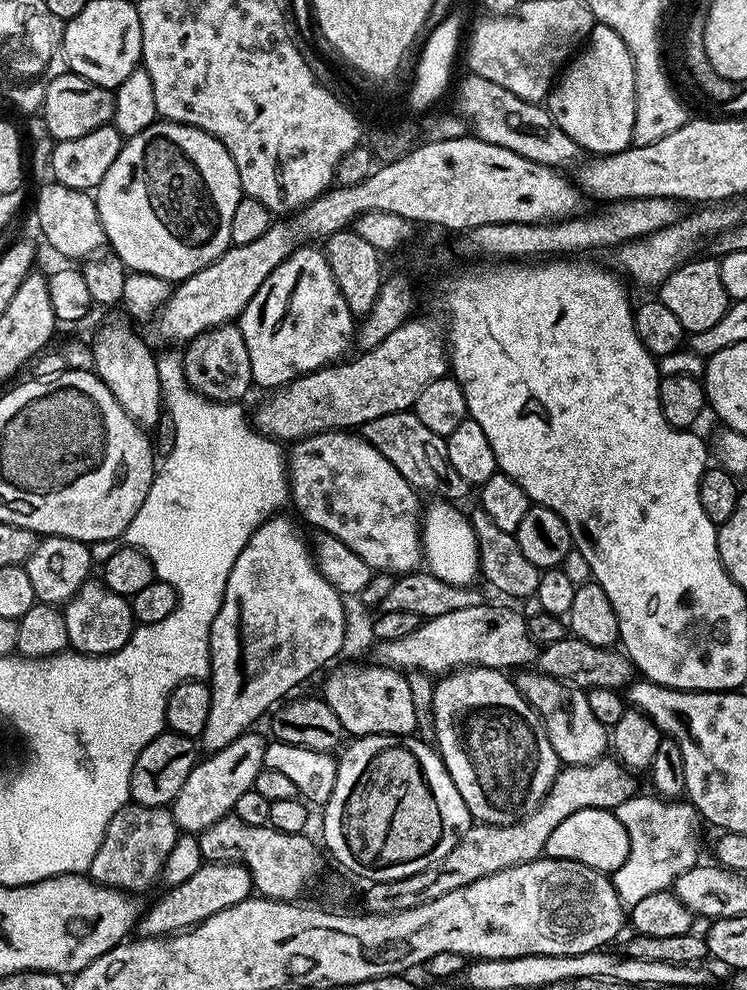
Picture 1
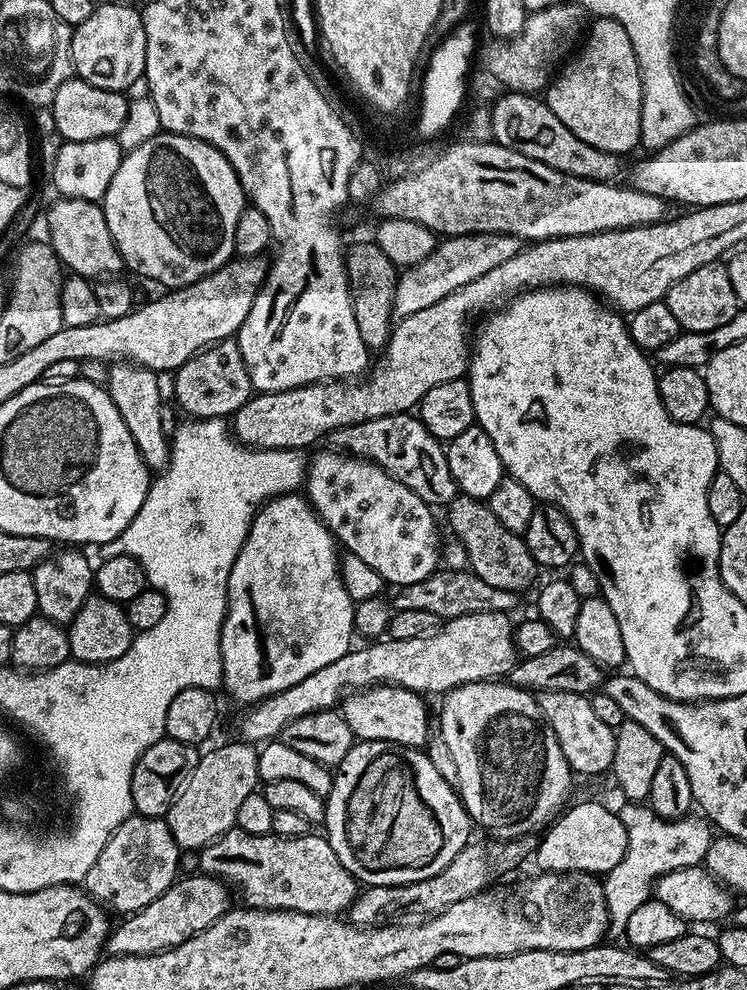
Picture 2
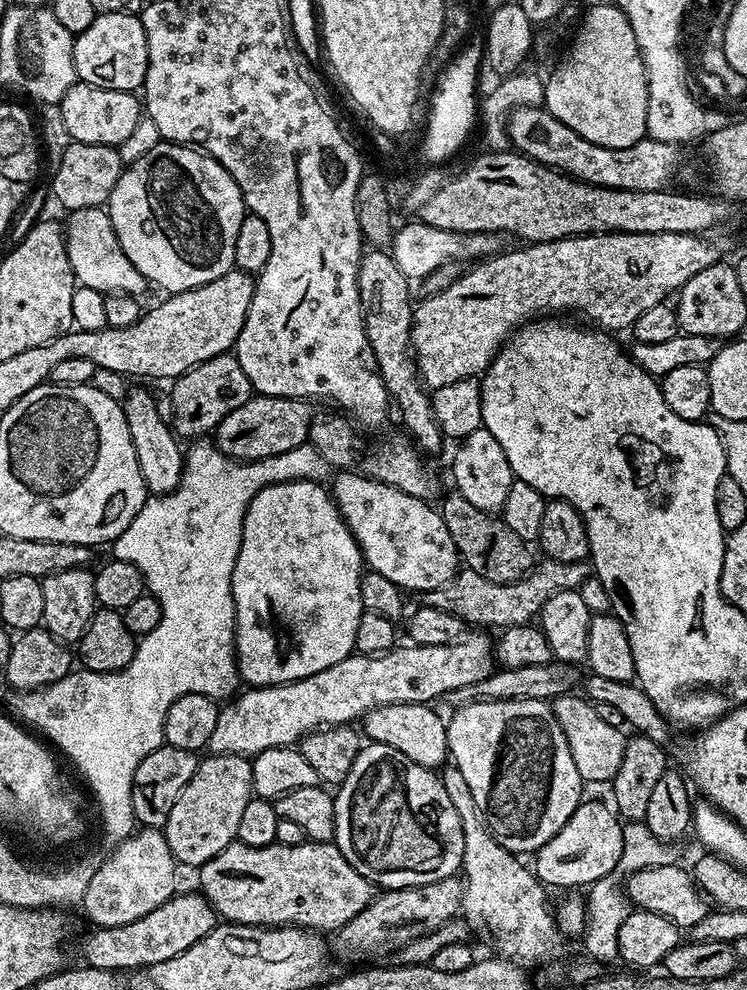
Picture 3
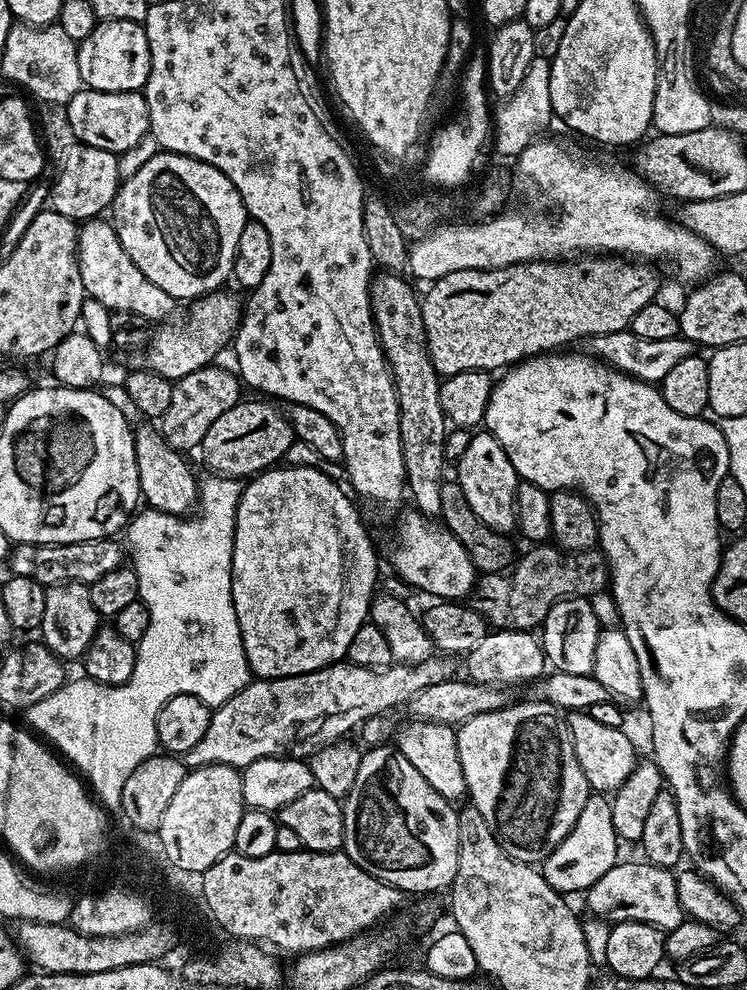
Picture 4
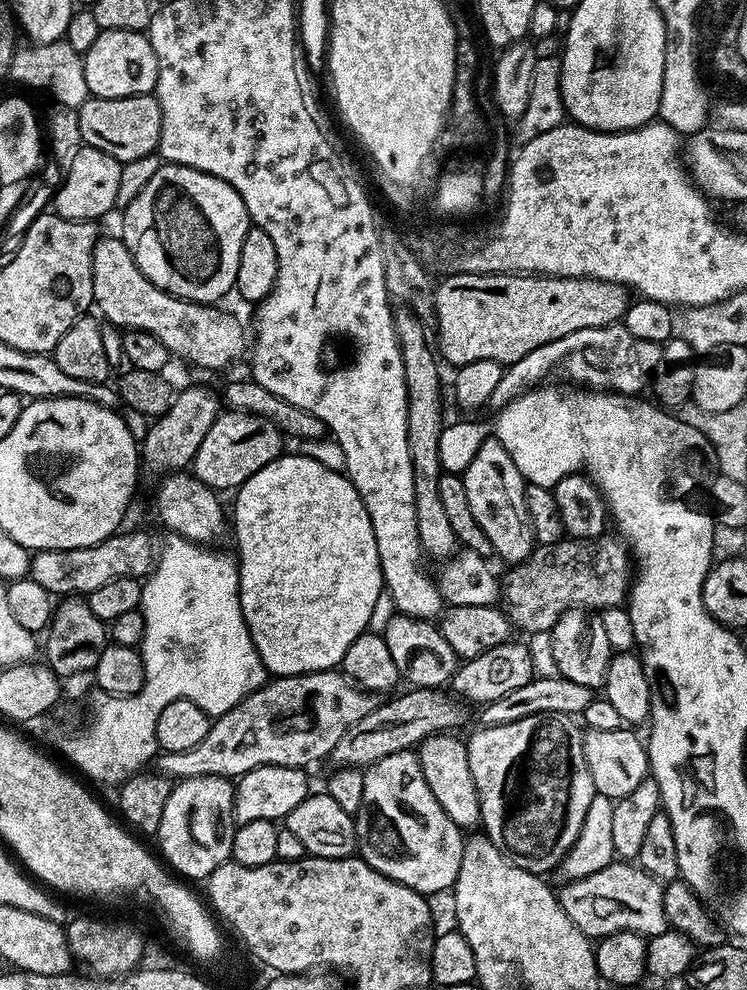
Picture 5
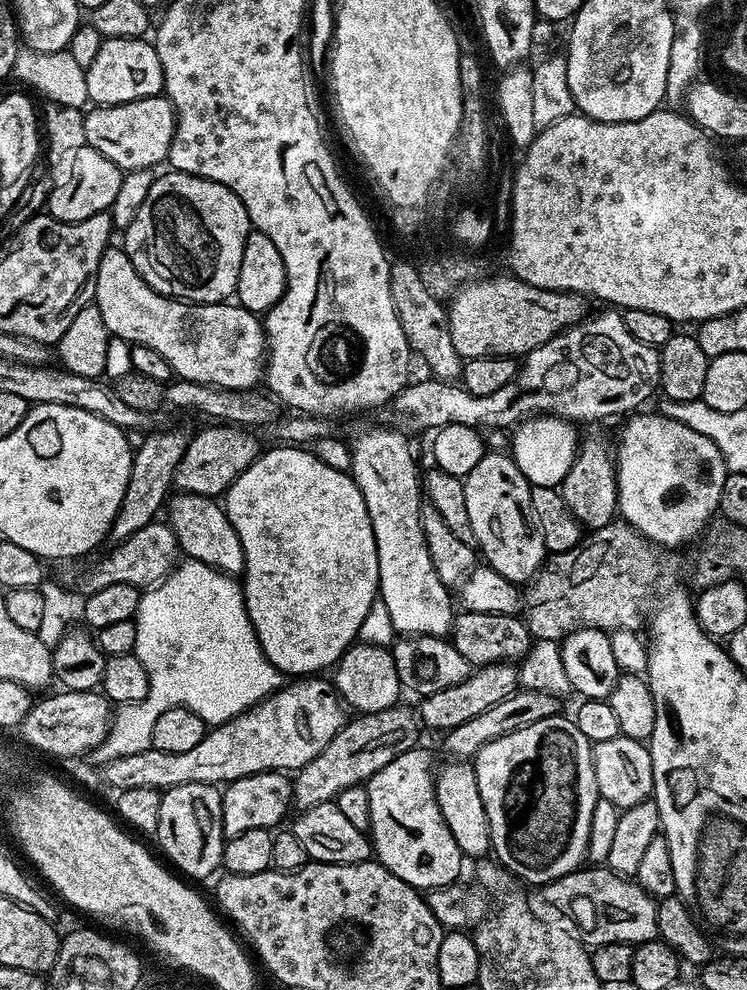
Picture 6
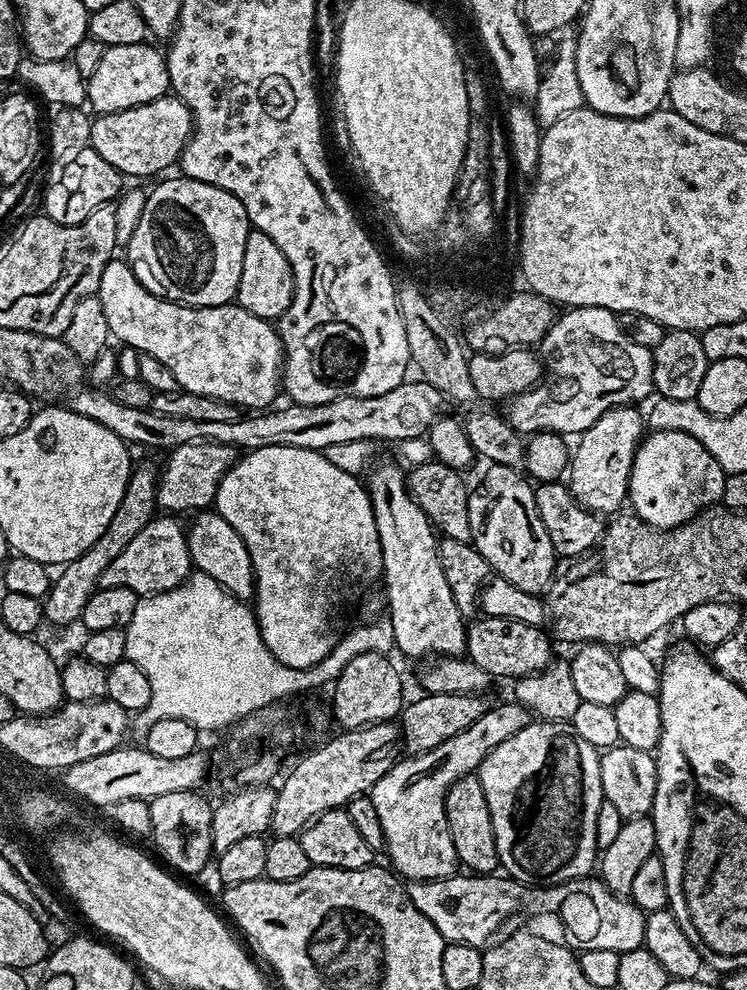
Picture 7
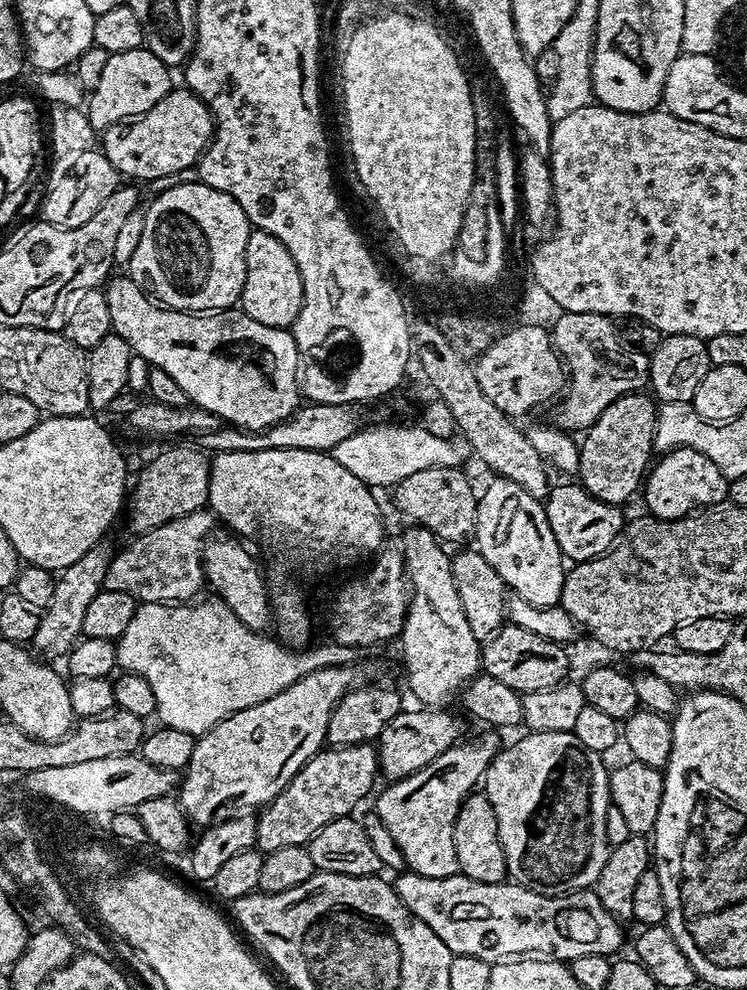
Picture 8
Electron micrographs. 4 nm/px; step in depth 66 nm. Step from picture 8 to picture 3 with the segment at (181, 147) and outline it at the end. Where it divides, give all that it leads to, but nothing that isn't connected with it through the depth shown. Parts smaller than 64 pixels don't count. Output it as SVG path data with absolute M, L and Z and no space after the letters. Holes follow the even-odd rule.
M83 82L72 84L60 99L59 106L62 122L66 122L70 138L78 144L101 144L116 148L126 142L126 138L130 138L134 126L138 126L142 119L142 100L136 92L106 90Z

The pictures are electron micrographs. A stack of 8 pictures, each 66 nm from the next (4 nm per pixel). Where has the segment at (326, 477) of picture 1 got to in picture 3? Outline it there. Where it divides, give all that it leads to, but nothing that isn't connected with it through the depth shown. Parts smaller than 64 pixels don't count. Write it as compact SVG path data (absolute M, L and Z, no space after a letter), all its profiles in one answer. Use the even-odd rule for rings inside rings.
M356 470L337 471L331 481L332 486L330 484L330 493L340 511L340 517L358 542L365 565L371 571L382 574L382 578L390 578L390 582L397 584L405 593L423 594L438 590L446 582L450 582L458 571L461 559L454 546L454 538L450 538L450 530L446 530L446 522L439 511L435 507L431 508L433 505L429 501L419 500L381 480L367 475L359 476L358 473Z

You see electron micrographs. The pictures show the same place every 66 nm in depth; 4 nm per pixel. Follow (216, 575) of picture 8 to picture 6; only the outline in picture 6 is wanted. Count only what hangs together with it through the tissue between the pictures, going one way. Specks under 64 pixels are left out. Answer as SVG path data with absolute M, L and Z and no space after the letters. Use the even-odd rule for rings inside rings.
M177 491L166 504L166 523L176 535L179 551L189 560L197 560L236 578L244 571L242 542L223 507L213 497Z

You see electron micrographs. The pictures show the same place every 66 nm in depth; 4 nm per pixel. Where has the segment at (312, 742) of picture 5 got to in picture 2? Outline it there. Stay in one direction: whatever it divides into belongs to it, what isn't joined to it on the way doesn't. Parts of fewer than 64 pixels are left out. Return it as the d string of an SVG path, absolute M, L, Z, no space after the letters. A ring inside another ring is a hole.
M483 612L482 614L462 614L458 618L447 621L442 630L430 633L426 638L406 638L405 640L390 640L387 638L368 642L365 648L353 647L338 662L330 662L330 666L322 666L318 674L310 674L310 678L302 678L298 686L290 686L290 690L282 690L270 698L261 700L247 709L248 712L240 720L239 739L244 742L272 742L279 737L290 722L308 716L312 712L326 712L335 709L343 701L349 690L370 688L378 684L394 684L398 688L408 688L411 692L427 694L440 692L447 694L452 688L457 688L479 680L500 680L507 677L508 671L516 664L518 651L513 636L513 617L506 612Z

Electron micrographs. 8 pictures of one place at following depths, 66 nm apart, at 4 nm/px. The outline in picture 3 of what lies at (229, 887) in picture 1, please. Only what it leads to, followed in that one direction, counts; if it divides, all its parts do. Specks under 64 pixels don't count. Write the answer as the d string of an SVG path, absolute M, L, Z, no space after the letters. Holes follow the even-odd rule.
M199 891L182 892L162 902L158 910L150 910L150 914L142 914L142 918L126 922L126 926L92 930L84 940L83 963L89 968L120 974L123 968L153 968L158 962L166 962L182 954L182 950L190 950L194 942L206 938L206 934L212 932L218 917L212 903Z

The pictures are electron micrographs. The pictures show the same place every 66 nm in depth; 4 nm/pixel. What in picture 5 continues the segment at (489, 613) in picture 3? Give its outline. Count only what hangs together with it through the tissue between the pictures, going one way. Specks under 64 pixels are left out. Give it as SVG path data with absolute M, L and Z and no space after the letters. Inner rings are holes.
M605 534L594 538L593 540L573 540L565 538L556 544L542 544L533 548L531 554L525 558L521 564L511 565L510 570L505 576L502 576L502 610L508 615L509 620L512 621L513 629L524 631L524 634L531 634L536 631L551 632L554 625L558 622L558 618L568 608L586 608L589 610L603 610L606 608L614 608L623 605L626 600L626 589L630 584L630 548L623 539L614 537L611 534Z

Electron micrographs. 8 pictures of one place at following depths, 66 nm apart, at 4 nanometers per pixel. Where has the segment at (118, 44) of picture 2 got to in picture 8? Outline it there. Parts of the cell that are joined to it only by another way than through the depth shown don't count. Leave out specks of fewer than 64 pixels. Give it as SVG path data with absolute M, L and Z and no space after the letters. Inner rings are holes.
M147 46L111 53L98 86L86 100L90 126L103 130L111 124L122 124L149 112L174 87L174 81L168 72L171 72L169 65L162 63Z

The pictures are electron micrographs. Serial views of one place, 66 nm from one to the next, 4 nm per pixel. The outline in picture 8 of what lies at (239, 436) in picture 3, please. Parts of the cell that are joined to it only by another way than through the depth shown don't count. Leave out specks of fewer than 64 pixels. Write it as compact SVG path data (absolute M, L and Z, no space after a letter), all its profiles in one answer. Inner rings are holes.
M199 447L197 448L164 448L153 460L151 458L145 463L144 468L135 477L136 485L133 488L131 485L130 499L126 504L126 516L128 512L128 524L133 528L133 533L149 532L166 522L177 520L180 516L199 512L208 504L210 460Z

